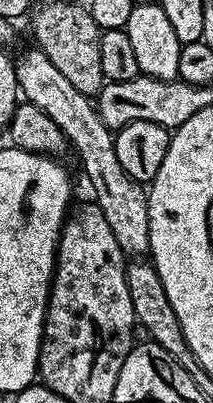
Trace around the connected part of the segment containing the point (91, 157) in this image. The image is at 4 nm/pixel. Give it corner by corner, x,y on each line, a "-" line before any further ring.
30,48
16,61
16,79
19,80
22,97
51,116
55,124
65,133
68,145
77,149
81,157
81,166
85,169
85,178
93,189
95,205
107,216
119,248
127,256
145,256
149,254
151,240
151,220
149,219
149,191
142,183
135,181
119,164
119,156
113,147
114,131
99,116
94,99
79,92
44,52

